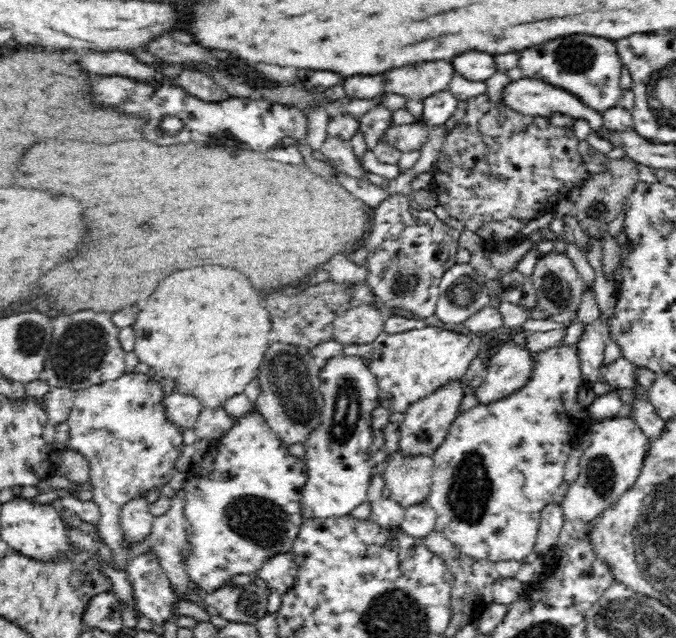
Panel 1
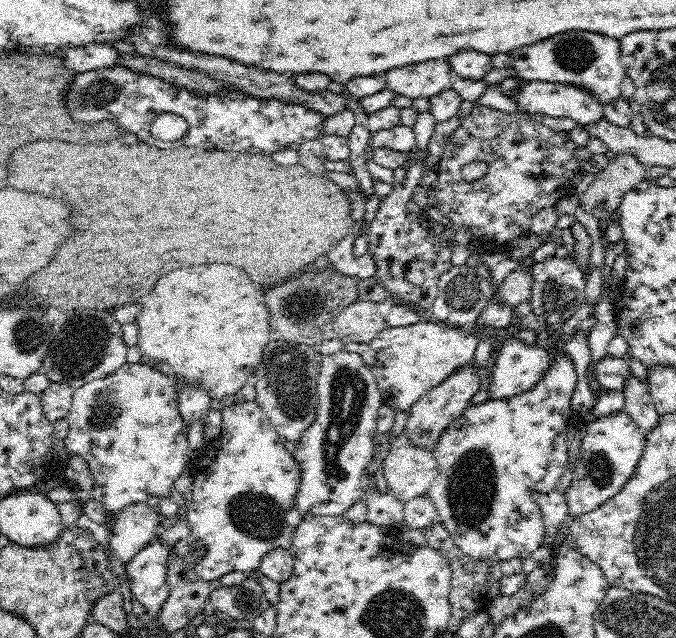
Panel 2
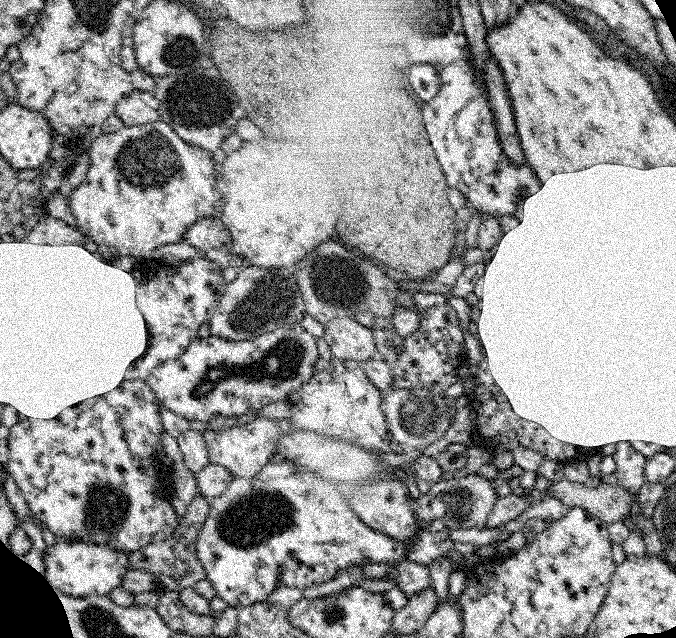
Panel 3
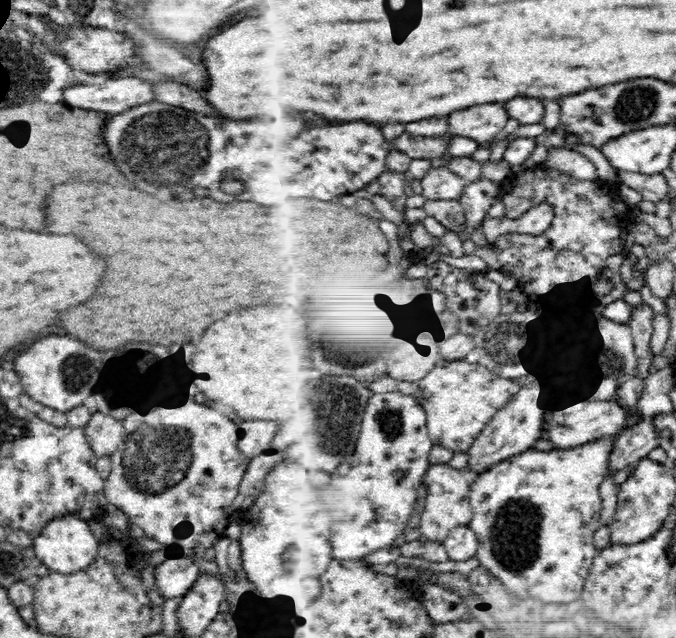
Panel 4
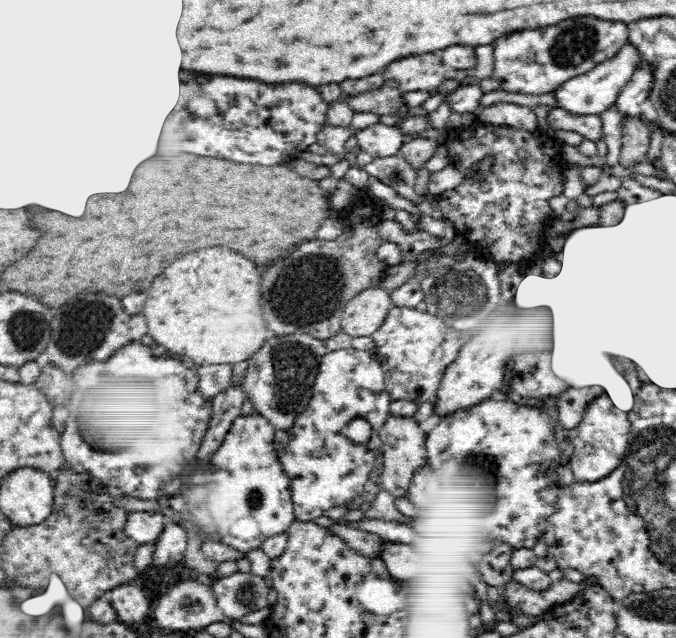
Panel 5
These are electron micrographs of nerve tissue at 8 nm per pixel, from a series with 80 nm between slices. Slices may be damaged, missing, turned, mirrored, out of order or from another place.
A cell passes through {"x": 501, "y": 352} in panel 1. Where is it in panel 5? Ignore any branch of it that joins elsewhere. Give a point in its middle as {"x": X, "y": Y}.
{"x": 533, "y": 375}

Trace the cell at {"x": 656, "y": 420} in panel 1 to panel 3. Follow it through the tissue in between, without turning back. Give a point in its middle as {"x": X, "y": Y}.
{"x": 408, "y": 622}

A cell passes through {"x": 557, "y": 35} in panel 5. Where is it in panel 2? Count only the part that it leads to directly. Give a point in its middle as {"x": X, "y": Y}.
{"x": 593, "y": 63}

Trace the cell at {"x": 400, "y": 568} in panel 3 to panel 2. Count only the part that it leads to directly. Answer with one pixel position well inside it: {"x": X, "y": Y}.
{"x": 612, "y": 373}

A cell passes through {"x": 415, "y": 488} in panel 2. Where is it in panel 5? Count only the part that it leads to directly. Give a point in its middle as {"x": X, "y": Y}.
{"x": 404, "y": 451}

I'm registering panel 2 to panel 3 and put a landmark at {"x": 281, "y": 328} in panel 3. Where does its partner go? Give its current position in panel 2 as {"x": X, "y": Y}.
{"x": 319, "y": 373}

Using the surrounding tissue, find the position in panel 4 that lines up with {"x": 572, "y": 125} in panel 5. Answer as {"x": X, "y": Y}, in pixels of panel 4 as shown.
{"x": 631, "y": 180}

